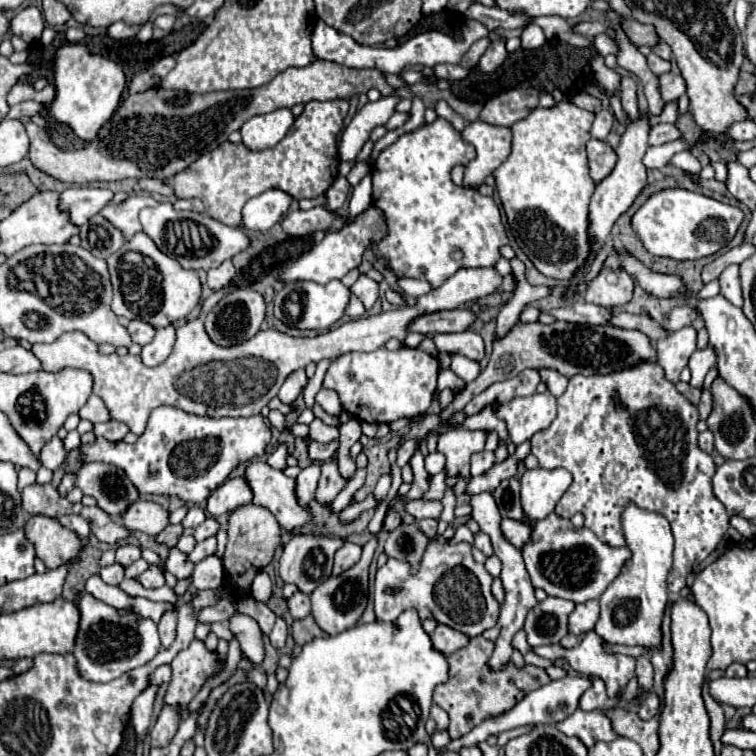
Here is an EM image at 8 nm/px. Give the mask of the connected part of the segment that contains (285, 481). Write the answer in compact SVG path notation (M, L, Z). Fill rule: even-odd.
M253 461L245 467L245 481L253 491L253 503L267 507L281 529L291 531L309 521L309 511L297 503L295 479L269 467L265 461Z

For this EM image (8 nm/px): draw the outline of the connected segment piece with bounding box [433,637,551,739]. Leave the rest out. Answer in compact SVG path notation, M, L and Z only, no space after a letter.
M473 637L465 647L455 651L447 657L449 663L449 679L443 685L435 687L433 701L447 711L451 723L449 723L449 735L451 739L457 739L465 733L469 733L471 727L479 725L481 721L495 717L507 709L511 709L515 703L519 703L527 693L547 685L551 679L547 677L545 669L525 665L523 669L517 669L513 663L509 663L503 671L491 671L487 667L487 659L493 653L493 643L485 637Z

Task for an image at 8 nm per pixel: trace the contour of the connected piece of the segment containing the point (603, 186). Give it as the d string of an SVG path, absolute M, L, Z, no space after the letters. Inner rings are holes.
M639 117L635 121L627 123L625 133L621 135L621 143L615 149L617 153L617 165L611 171L611 175L607 179L603 179L601 183L597 183L595 193L591 197L591 205L589 205L589 237L591 237L591 257L589 263L593 259L593 255L597 253L599 247L603 247L605 239L611 233L613 223L621 217L621 213L625 213L631 203L635 201L635 197L641 193L641 189L647 185L647 169L641 163L645 151L647 151L647 137L649 137L649 117Z

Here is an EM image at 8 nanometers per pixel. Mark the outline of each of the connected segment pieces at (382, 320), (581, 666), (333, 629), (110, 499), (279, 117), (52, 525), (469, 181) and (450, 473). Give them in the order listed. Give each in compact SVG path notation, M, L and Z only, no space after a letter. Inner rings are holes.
M463 267L459 269L459 273L451 275L441 287L419 297L415 305L347 321L317 337L289 337L275 329L267 329L243 341L243 345L221 347L207 337L203 319L195 319L187 321L177 329L173 353L157 367L143 365L139 355L101 355L97 351L97 345L79 331L65 333L53 343L37 343L31 351L41 361L43 371L55 373L65 367L89 371L95 377L93 393L103 399L111 419L123 421L135 435L141 435L151 411L161 405L207 417L257 415L273 397L277 397L283 381L293 371L303 369L311 361L319 363L321 359L335 359L337 355L349 351L375 351L383 347L391 337L405 339L407 327L411 325L411 321L415 321L415 317L457 309L467 301L491 295L499 289L501 281L503 277L495 271L495 267Z
M587 631L585 637L581 639L581 643L569 651L565 651L561 645L547 645L547 647L539 647L539 649L533 649L537 655L545 657L545 659L551 659L551 661L557 661L557 659L565 659L567 665L585 675L585 677L601 677L607 685L607 693L611 699L617 697L617 693L627 685L627 681L635 675L635 657L629 657L629 655L619 655L619 653L607 653L603 649L605 641L603 637L599 637L595 631Z
M373 535L369 539L369 543L363 547L363 555L361 555L359 563L355 563L351 569L347 569L339 577L329 577L325 583L321 583L311 593L311 605L313 605L311 615L325 633L339 635L341 631L353 627L359 621L359 617L363 615L365 605L367 605L367 571L369 571L369 563L373 559L375 547L377 547L377 535Z
M85 463L79 471L77 471L77 487L83 491L83 495L89 495L97 501L97 505L109 513L111 517L119 517L127 511L129 505L133 505L139 499L139 491L135 489L135 485L127 479L127 475L123 473L123 469L115 467L115 465L107 465L107 463Z
M277 109L267 115L251 117L241 127L243 145L251 151L263 151L275 147L291 129L293 125L293 113L289 109Z
M33 515L25 523L25 537L33 543L35 555L49 569L75 559L81 551L79 537L73 531L65 529L57 519L45 515Z
M477 119L461 135L477 149L477 157L465 167L463 185L479 187L507 159L511 151L511 129Z
M451 429L439 437L437 451L447 457L447 477L465 477L469 479L469 457L477 453L477 447L483 447L487 431L467 431Z

